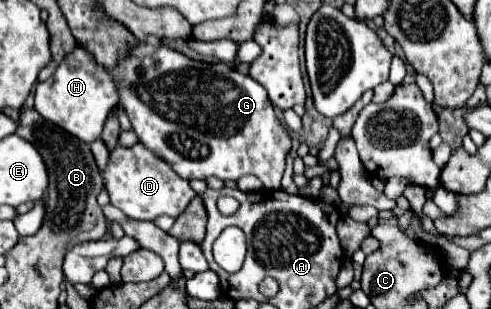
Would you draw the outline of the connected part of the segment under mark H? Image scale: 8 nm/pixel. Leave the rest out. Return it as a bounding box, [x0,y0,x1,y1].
[35,47,119,143]

